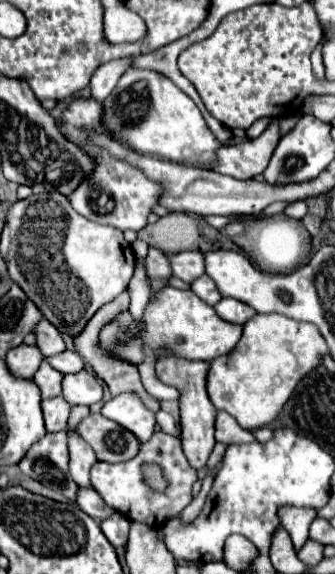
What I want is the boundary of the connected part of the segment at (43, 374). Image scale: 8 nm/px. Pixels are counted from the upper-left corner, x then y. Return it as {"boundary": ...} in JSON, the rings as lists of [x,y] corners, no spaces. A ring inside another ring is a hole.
{"boundary":[[[42,361],[38,373],[34,375],[34,383],[42,391],[42,399],[58,397],[62,393],[62,373],[58,373],[48,361]]]}

